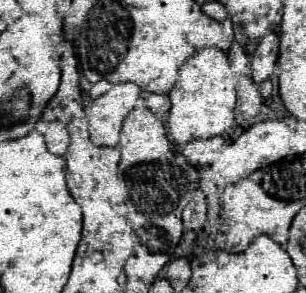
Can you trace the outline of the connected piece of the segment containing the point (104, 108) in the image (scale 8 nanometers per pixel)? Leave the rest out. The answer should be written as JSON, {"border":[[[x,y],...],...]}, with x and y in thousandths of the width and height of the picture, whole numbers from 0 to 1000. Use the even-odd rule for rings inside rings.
{"border":[[[395,280],[310,334],[291,410],[291,478],[304,498],[382,498],[408,396],[448,362],[454,328],[461,300],[448,287]]]}

